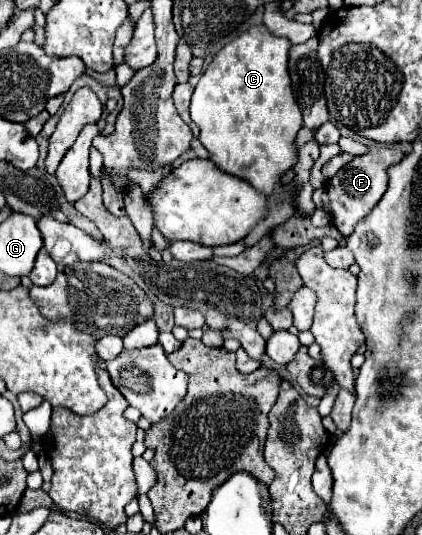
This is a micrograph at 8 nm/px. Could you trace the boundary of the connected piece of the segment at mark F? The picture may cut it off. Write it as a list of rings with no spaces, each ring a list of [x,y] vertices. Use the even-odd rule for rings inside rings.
[[[376,145],[370,149],[370,153],[358,155],[354,161],[350,161],[346,167],[342,167],[332,179],[326,181],[326,193],[328,193],[330,209],[332,209],[332,225],[340,233],[350,235],[354,231],[356,223],[372,211],[372,207],[380,201],[380,197],[386,191],[386,185],[388,185],[386,169],[390,165],[398,163],[402,157],[404,157],[404,153],[398,149]]]

